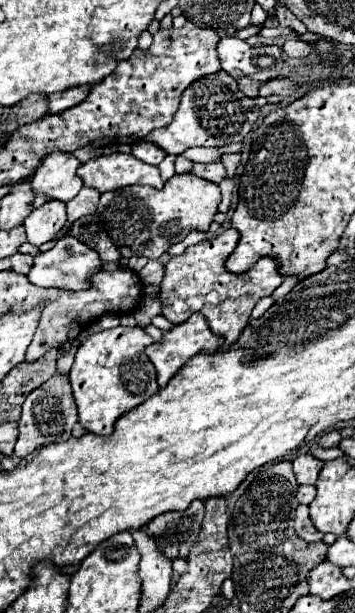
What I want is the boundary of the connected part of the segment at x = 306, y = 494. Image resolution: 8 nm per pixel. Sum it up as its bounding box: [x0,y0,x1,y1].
[297,485,315,505]

